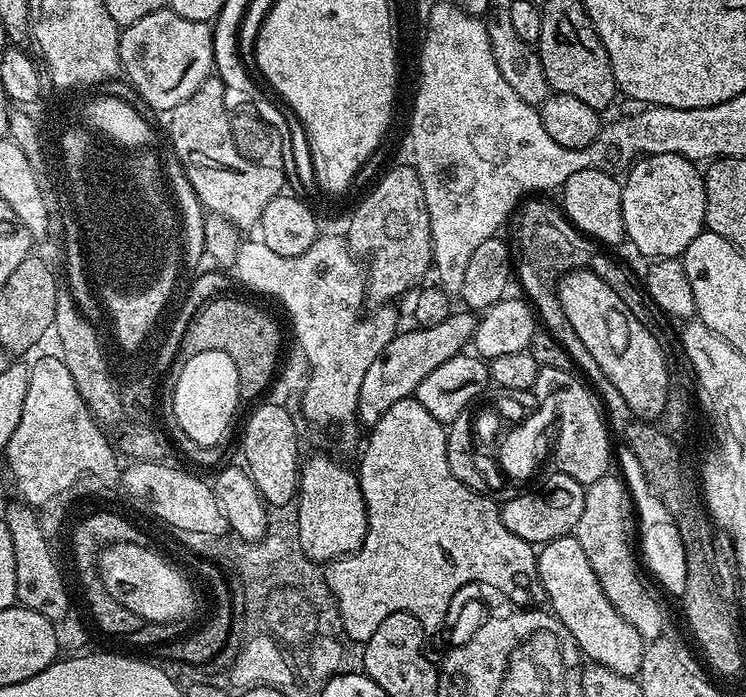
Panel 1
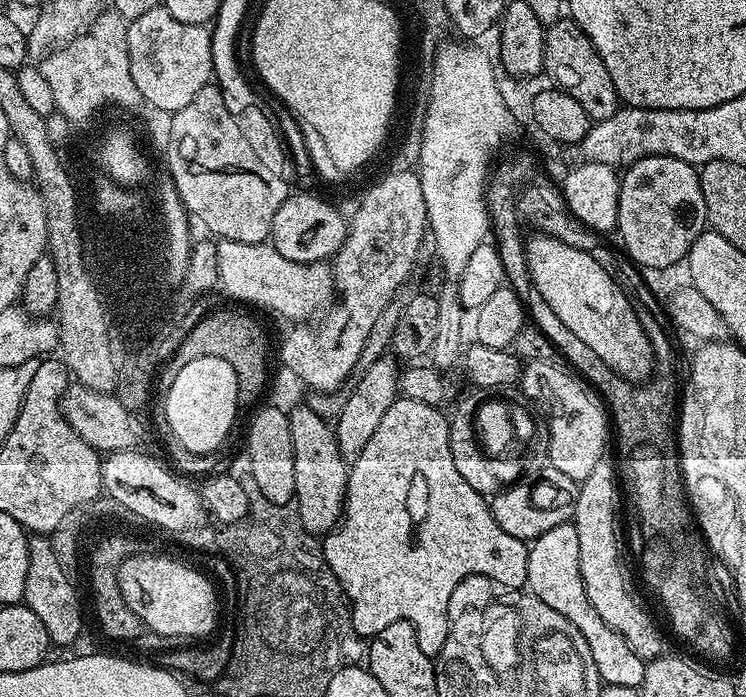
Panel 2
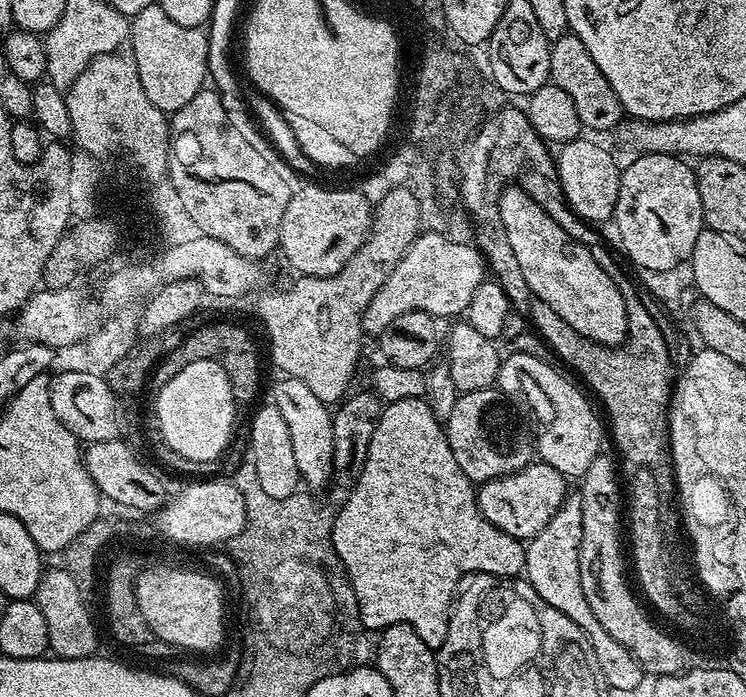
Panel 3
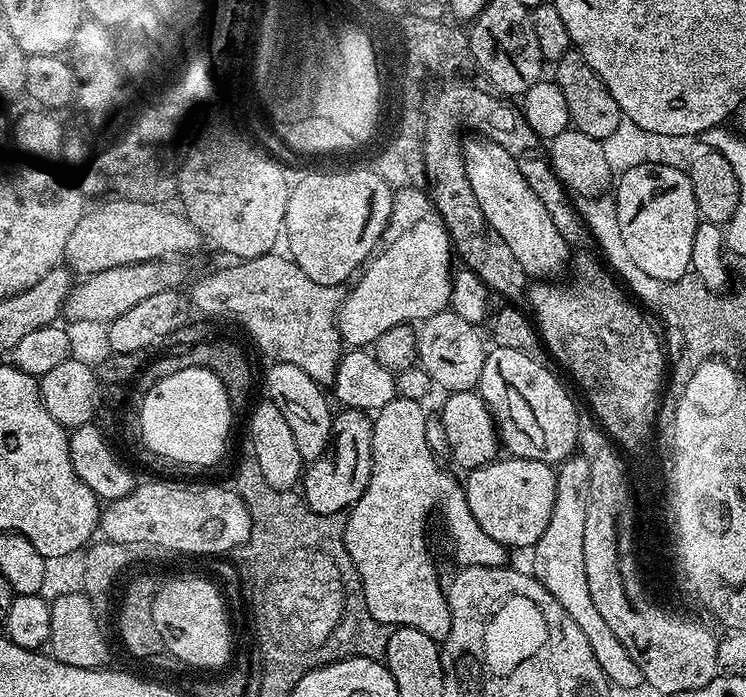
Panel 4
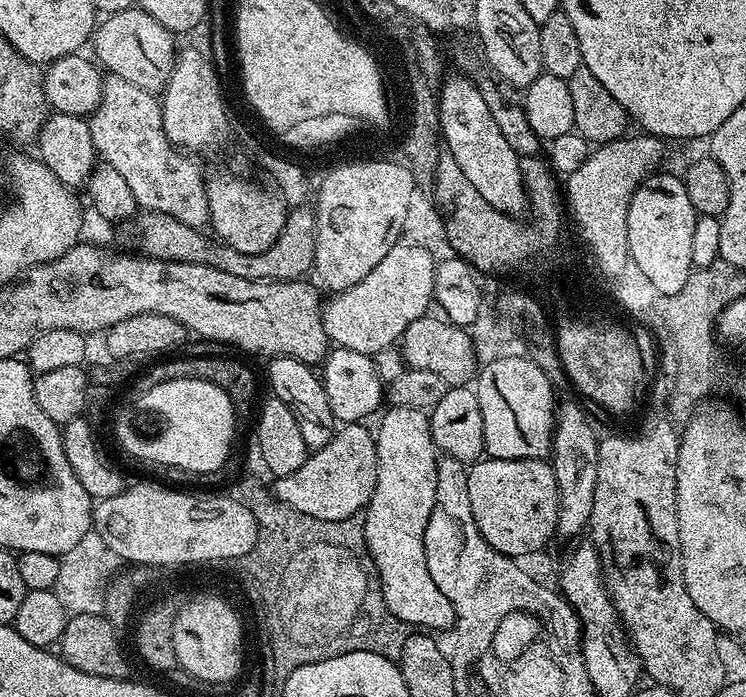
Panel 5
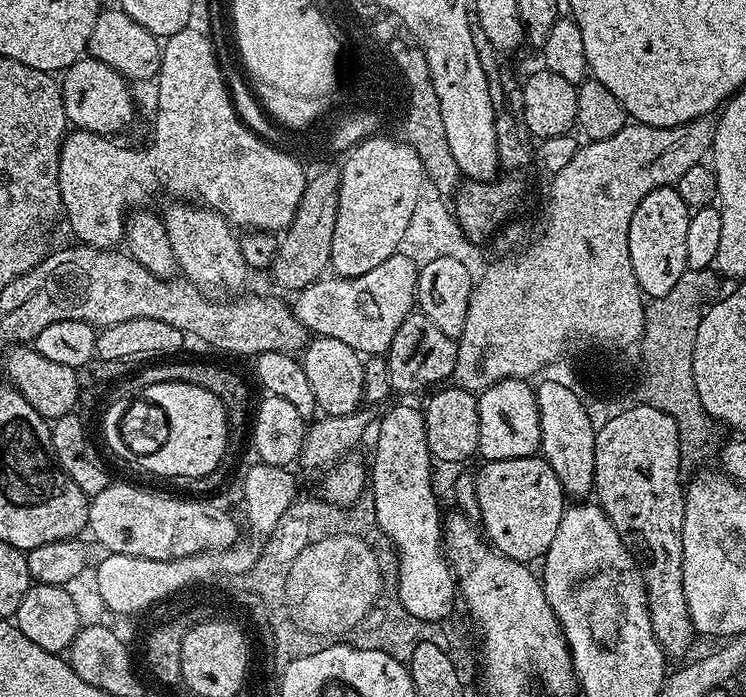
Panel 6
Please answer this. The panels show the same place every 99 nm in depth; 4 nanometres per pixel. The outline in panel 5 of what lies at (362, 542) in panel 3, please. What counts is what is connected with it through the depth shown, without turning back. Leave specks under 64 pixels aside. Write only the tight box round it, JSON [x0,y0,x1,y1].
[362,407,456,634]

